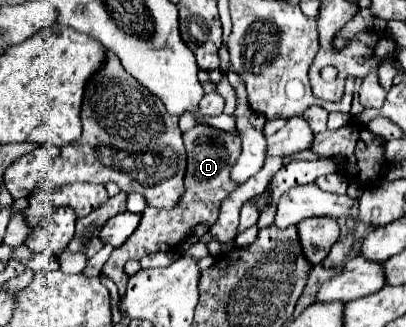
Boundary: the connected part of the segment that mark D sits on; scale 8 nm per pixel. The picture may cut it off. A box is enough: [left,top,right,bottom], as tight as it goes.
[102,125,242,297]

